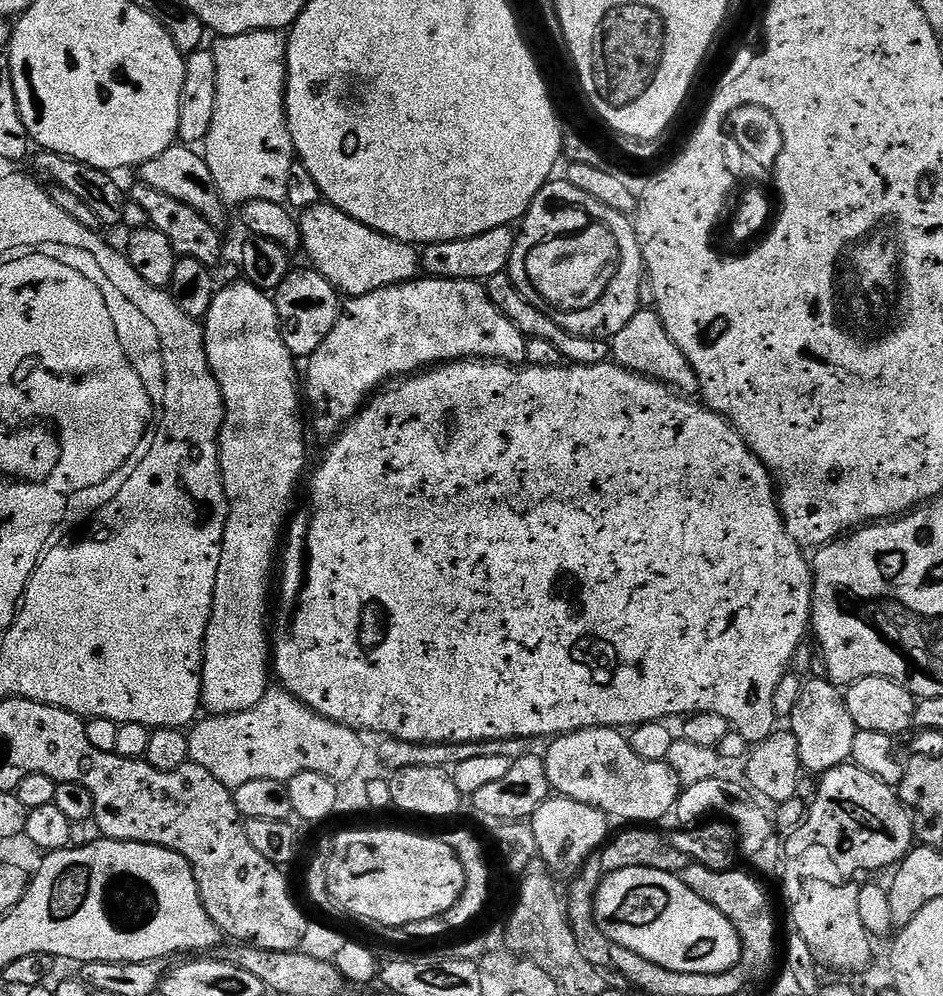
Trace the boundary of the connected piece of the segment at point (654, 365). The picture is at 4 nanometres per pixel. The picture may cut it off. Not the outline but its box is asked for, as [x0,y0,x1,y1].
[610,307,697,394]

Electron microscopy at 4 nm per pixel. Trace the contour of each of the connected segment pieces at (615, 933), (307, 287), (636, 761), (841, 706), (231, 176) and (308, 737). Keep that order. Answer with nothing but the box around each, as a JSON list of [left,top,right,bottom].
[[593,866,742,974],[274,271,342,358],[542,728,682,820],[790,678,857,774],[202,30,296,206],[189,686,365,790]]

